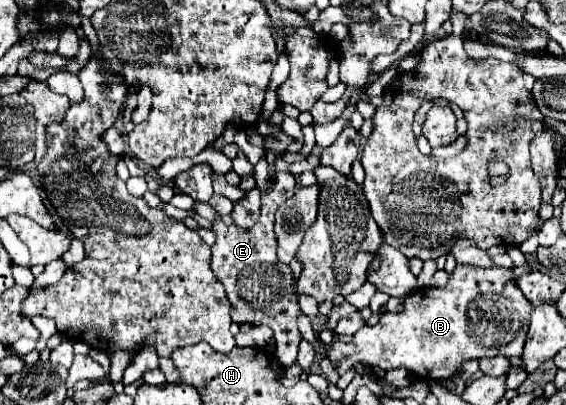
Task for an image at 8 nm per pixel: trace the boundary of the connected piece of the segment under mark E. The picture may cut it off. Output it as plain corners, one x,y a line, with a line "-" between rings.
261,158
255,164
255,174
253,174
257,188
261,190
261,216
257,224
253,228
239,228
235,224
227,226
221,218
213,222
217,240
211,246
213,252
211,268
225,286
227,298
231,302
231,318
239,324
247,322
253,326
259,324
269,326
277,340
277,352
275,352
277,360
279,364
283,364
283,368
287,368
295,362
299,352
299,342
303,338
297,328
301,306
299,306
299,294
295,288
293,270
289,268
289,264
279,264
273,224
279,204
295,194
295,178
291,172
283,172
283,170
275,170
271,178
267,168
269,168
267,158

